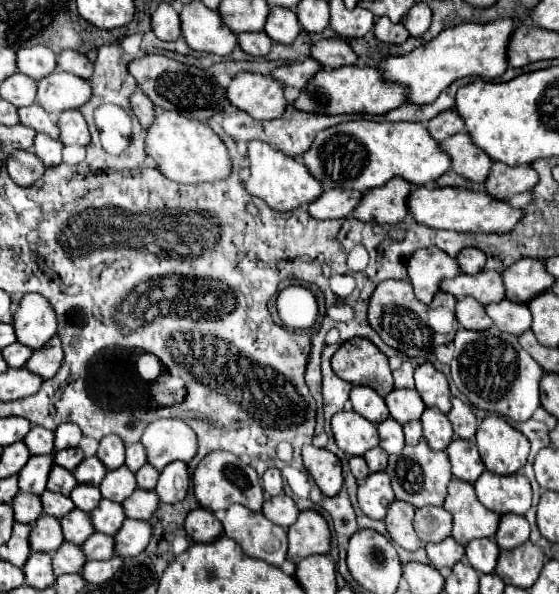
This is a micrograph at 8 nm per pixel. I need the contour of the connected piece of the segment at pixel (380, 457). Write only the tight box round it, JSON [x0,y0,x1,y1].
[363,447,387,471]

